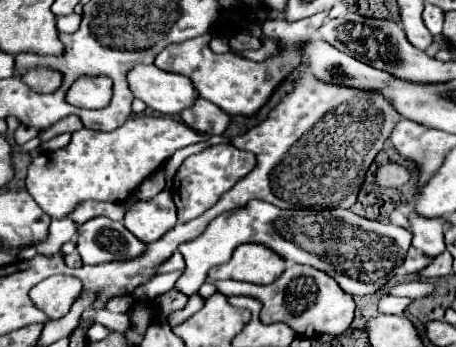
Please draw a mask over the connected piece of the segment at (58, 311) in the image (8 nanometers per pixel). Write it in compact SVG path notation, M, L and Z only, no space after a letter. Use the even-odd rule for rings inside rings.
M52 275L32 287L30 299L38 309L48 315L50 321L56 321L70 311L72 303L80 297L80 291L80 279L68 275Z

